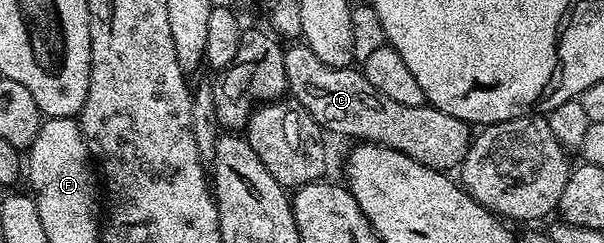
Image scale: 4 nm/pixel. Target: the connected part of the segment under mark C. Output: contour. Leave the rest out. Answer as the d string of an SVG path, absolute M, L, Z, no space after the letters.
M304 42L291 43L285 49L284 74L289 95L304 106L327 133L335 132L338 136L351 136L354 142L382 144L385 148L400 150L400 154L408 154L408 158L438 172L457 169L468 154L471 125L426 104L403 106L401 102L392 102L392 98L384 98L372 82L365 80L357 67L333 68L322 64Z

